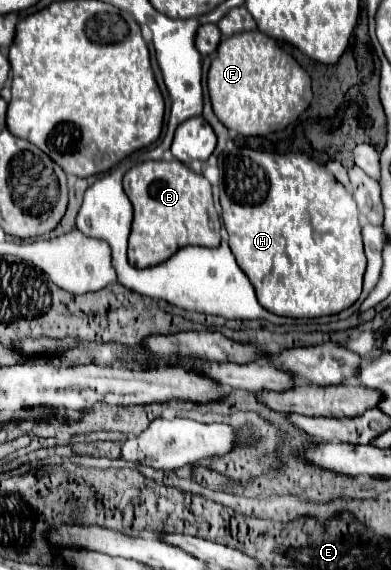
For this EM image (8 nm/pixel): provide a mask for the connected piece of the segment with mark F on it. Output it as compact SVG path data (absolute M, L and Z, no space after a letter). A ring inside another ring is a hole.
M257 29L221 39L207 73L207 89L217 119L245 137L285 129L309 107L313 97L307 71L275 39Z

